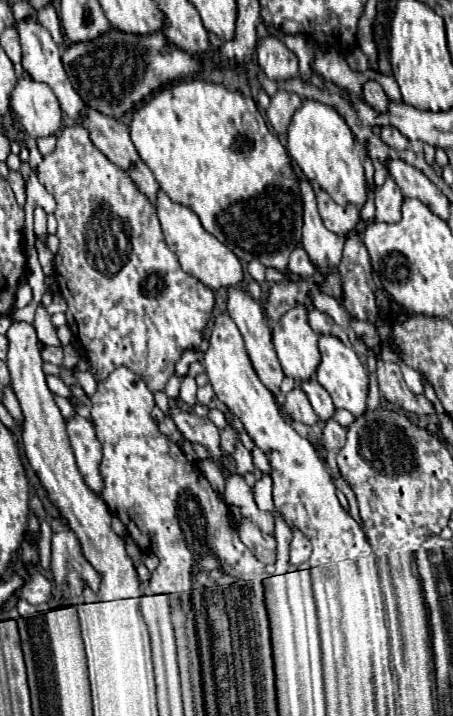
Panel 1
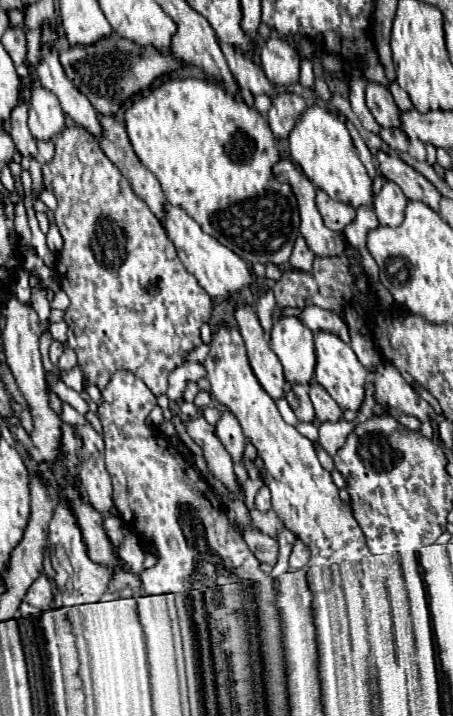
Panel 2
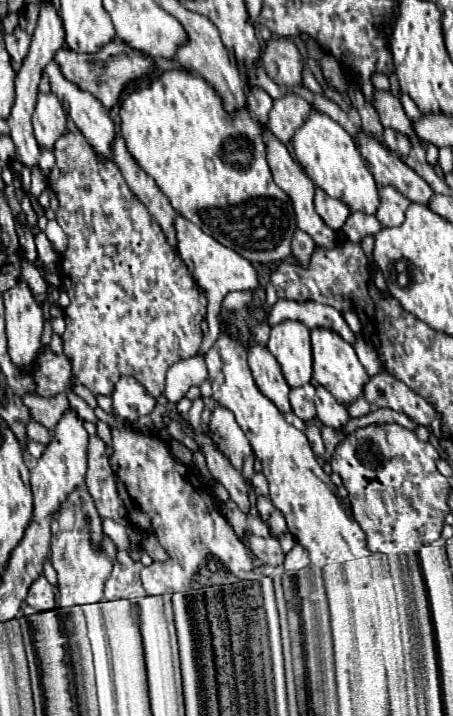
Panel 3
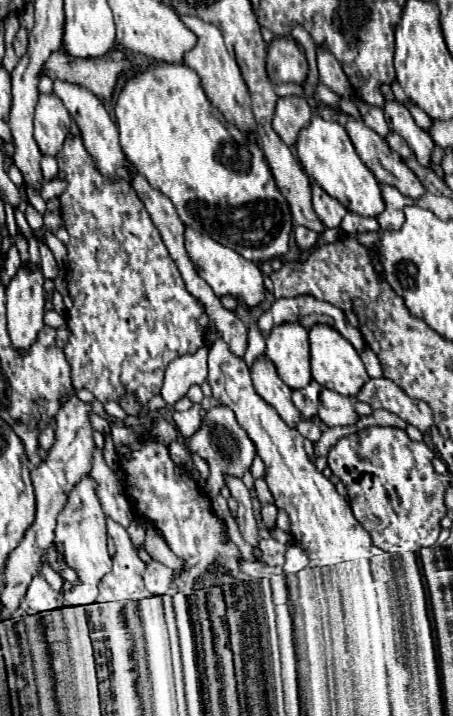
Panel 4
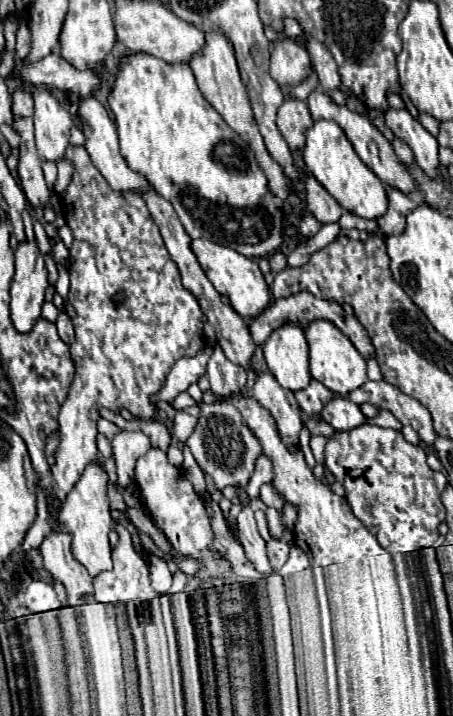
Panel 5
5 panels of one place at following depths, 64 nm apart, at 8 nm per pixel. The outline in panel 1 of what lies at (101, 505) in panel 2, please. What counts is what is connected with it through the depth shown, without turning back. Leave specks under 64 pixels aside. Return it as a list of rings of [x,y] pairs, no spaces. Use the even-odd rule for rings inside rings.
[[[74,416],[68,422],[68,436],[70,436],[70,444],[76,456],[76,464],[80,474],[84,476],[86,486],[100,496],[104,490],[104,478],[100,474],[100,460],[102,460],[102,446],[96,438],[96,430],[94,426],[82,418],[82,416]]]

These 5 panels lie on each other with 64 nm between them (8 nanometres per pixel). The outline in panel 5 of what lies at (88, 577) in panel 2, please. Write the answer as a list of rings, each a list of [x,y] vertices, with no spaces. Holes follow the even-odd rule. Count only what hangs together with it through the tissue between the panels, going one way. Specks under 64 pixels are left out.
[[[94,460],[84,468],[84,472],[80,474],[74,488],[68,492],[60,510],[60,526],[64,532],[70,532],[74,536],[72,552],[76,560],[88,568],[90,576],[96,576],[104,570],[112,570],[110,544],[108,544],[112,518],[110,518],[110,502],[106,492],[108,492],[108,472],[104,470],[100,460]]]

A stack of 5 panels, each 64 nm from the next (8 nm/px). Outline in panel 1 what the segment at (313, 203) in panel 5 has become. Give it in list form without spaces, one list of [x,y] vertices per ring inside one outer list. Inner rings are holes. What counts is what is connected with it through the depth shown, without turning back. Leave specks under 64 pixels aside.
[[[320,190],[316,196],[318,196],[318,212],[324,220],[324,226],[330,232],[336,232],[338,236],[346,236],[358,224],[360,212],[356,206],[352,204],[340,206],[324,190]]]

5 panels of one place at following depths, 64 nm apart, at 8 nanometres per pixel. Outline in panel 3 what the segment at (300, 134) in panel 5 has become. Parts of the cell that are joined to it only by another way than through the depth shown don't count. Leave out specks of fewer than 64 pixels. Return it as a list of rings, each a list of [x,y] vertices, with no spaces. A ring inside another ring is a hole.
[[[286,94],[278,100],[274,100],[268,128],[280,142],[288,144],[292,140],[294,132],[306,122],[310,112],[312,112],[312,106],[304,98],[300,98],[296,94]]]

